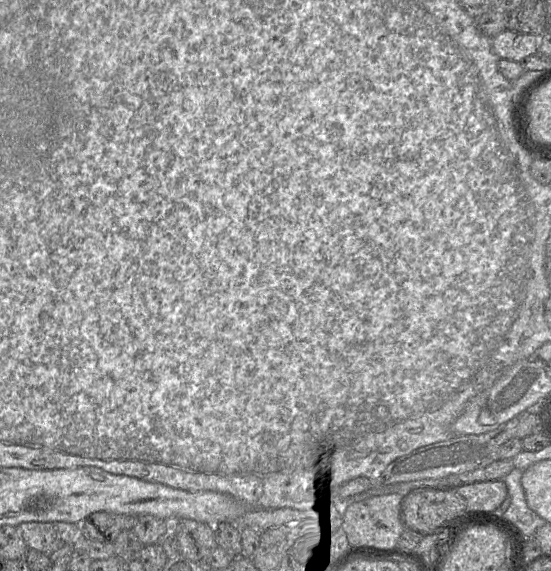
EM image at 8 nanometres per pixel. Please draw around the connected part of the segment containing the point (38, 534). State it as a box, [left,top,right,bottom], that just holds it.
[17,522,62,555]

